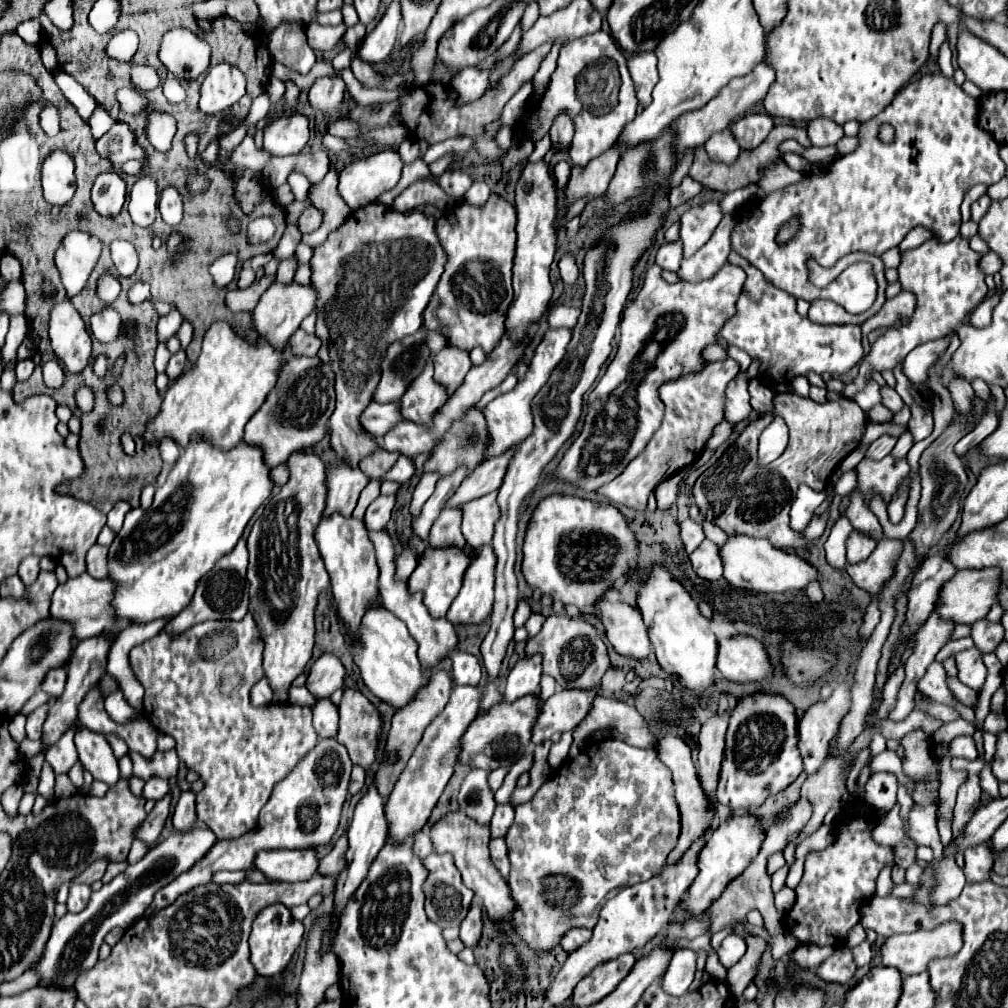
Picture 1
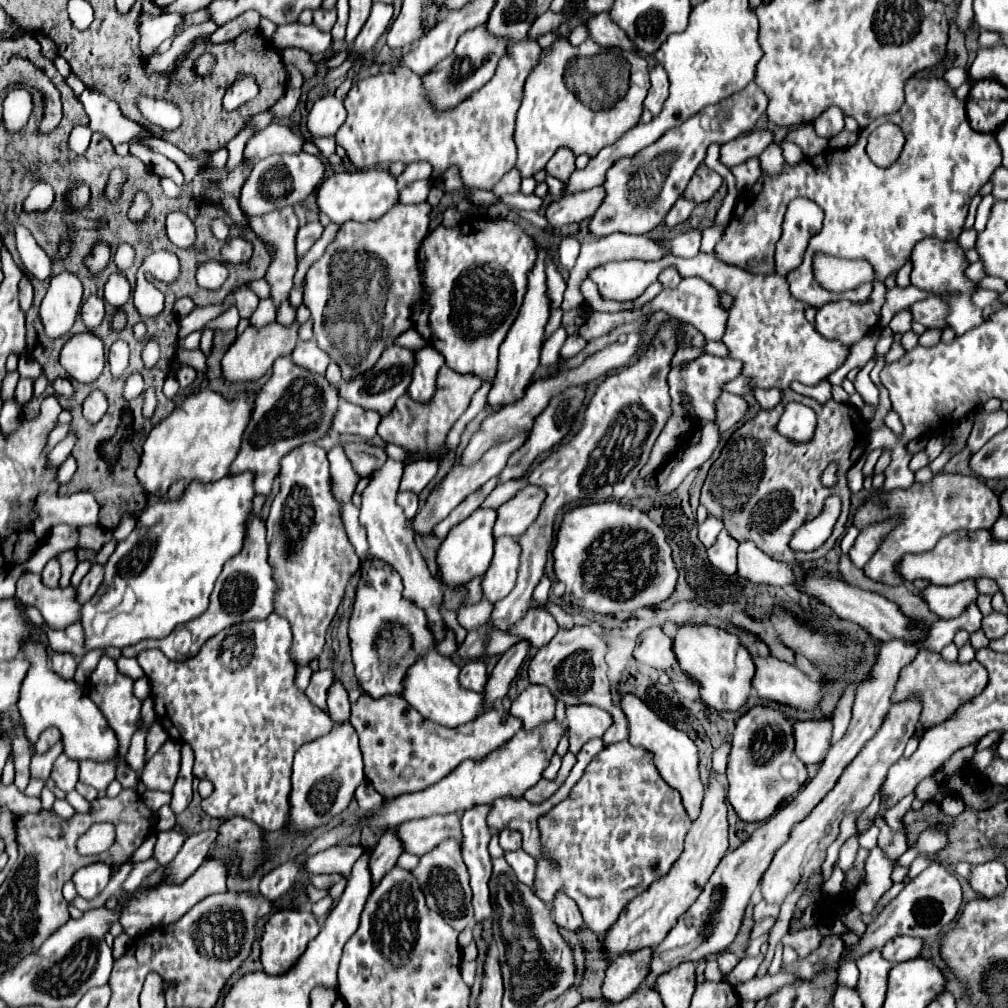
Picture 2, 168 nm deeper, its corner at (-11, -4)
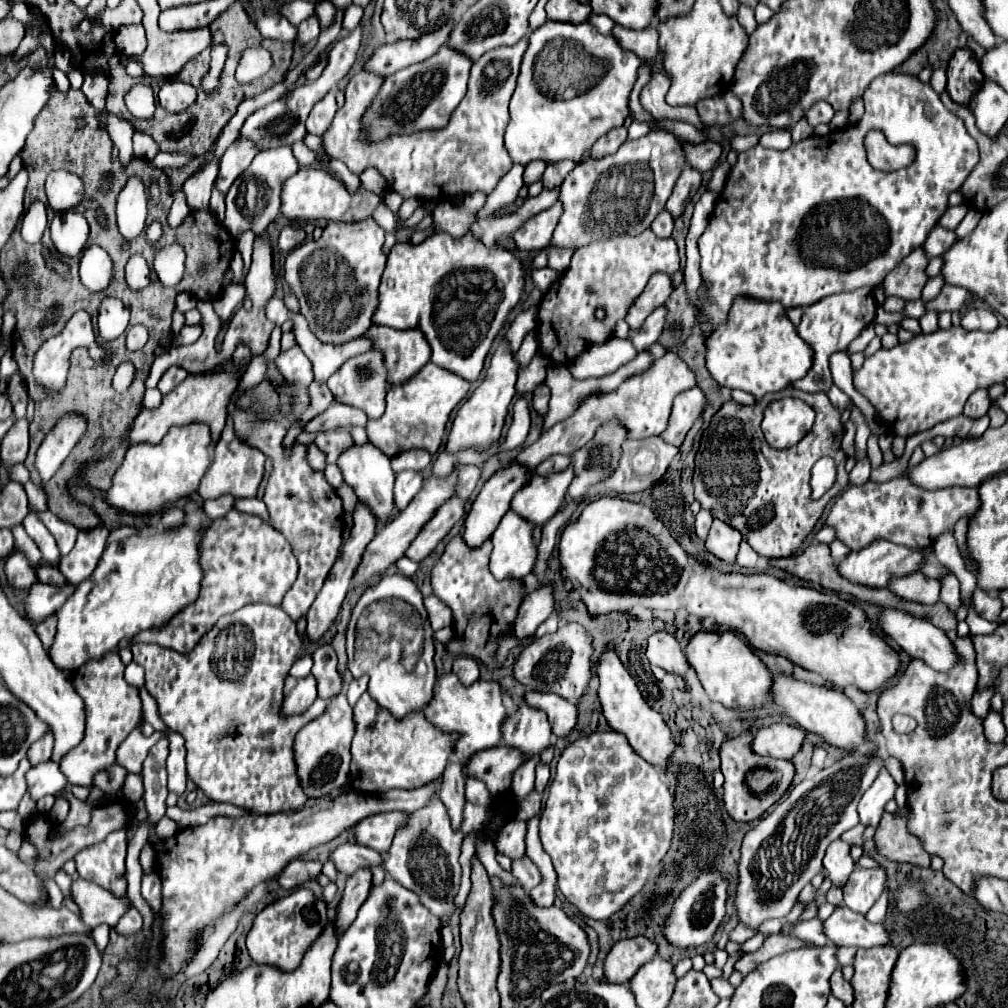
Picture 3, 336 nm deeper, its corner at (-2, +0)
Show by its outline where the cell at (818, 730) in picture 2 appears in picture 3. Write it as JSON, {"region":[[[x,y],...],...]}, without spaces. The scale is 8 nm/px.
{"region":[[[773,723],[757,731],[751,749],[755,749],[757,755],[791,759],[801,749],[803,741],[805,741],[805,733],[799,727],[787,723]]]}

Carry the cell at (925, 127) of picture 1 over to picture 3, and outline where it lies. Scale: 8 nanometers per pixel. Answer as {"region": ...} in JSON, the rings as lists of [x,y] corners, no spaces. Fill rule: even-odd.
{"region":[[[885,73],[877,79],[871,81],[871,85],[867,87],[867,91],[863,93],[863,99],[865,99],[865,113],[859,121],[859,125],[847,125],[843,129],[835,129],[823,137],[819,135],[813,135],[811,139],[803,139],[799,143],[793,143],[789,149],[785,151],[777,151],[777,149],[765,149],[761,145],[755,145],[747,151],[743,151],[737,159],[737,163],[731,167],[731,173],[727,177],[727,183],[725,183],[725,189],[721,193],[721,197],[717,199],[717,205],[715,205],[715,211],[709,219],[709,225],[707,229],[703,231],[703,235],[699,237],[699,253],[701,253],[701,279],[703,279],[703,287],[701,287],[701,299],[703,299],[703,305],[701,305],[701,313],[705,317],[705,321],[717,329],[719,325],[723,325],[727,321],[727,315],[729,315],[729,309],[733,305],[733,301],[737,297],[749,297],[749,299],[759,299],[759,301],[779,301],[783,307],[807,307],[811,303],[817,303],[819,299],[827,297],[827,295],[833,295],[833,293],[841,293],[841,291],[855,291],[859,287],[877,287],[885,275],[901,261],[905,259],[915,247],[923,245],[929,231],[937,225],[937,219],[945,213],[947,209],[947,197],[951,191],[957,191],[963,181],[967,179],[967,175],[973,171],[973,167],[977,165],[979,161],[979,149],[977,149],[977,143],[975,139],[967,133],[965,129],[965,123],[955,115],[951,113],[943,101],[939,99],[939,95],[933,91],[933,87],[929,83],[921,83],[917,77],[913,75],[903,75],[903,73]],[[873,129],[879,129],[885,133],[887,141],[895,143],[895,145],[901,145],[901,143],[907,143],[907,145],[913,145],[917,149],[917,159],[913,165],[905,167],[905,169],[899,169],[899,171],[891,171],[891,173],[883,173],[883,171],[875,171],[869,161],[867,161],[867,153],[865,153],[865,135],[867,131],[873,131]]]}

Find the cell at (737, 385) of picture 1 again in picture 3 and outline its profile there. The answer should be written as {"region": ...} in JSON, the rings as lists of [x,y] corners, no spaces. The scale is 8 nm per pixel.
{"region":[[[693,387],[691,391],[683,391],[675,397],[671,419],[667,425],[667,431],[659,435],[663,441],[679,447],[685,439],[687,431],[691,429],[693,421],[703,413],[703,407],[707,405],[707,399],[699,387]]]}

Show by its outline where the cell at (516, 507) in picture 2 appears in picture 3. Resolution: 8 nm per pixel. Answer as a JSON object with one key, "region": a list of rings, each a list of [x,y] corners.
{"region":[[[569,465],[565,471],[549,475],[533,475],[519,495],[513,497],[511,509],[535,525],[545,525],[563,505],[567,489],[575,473]]]}

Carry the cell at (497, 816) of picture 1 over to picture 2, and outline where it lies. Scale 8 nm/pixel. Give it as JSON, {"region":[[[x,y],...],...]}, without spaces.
{"region":[[[504,829],[500,833],[500,845],[502,845],[504,851],[516,851],[516,849],[520,849],[522,847],[522,835],[520,835],[520,831],[508,831],[508,829]]]}

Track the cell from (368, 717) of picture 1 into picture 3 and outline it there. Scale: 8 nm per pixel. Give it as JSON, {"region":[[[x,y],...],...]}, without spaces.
{"region":[[[363,693],[355,711],[357,733],[351,745],[351,773],[349,787],[359,793],[383,793],[389,789],[415,789],[441,779],[447,759],[457,741],[455,735],[439,731],[423,713],[395,719],[385,707],[379,707],[369,693]]]}

